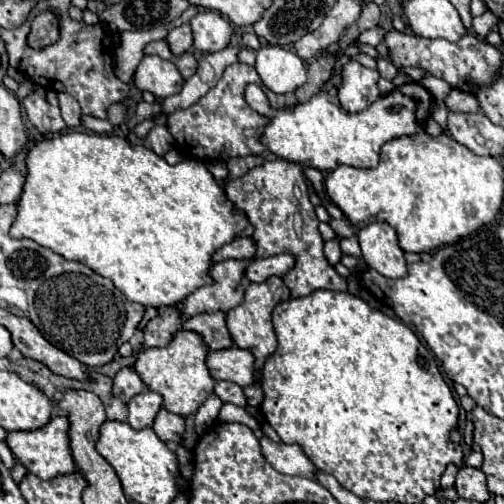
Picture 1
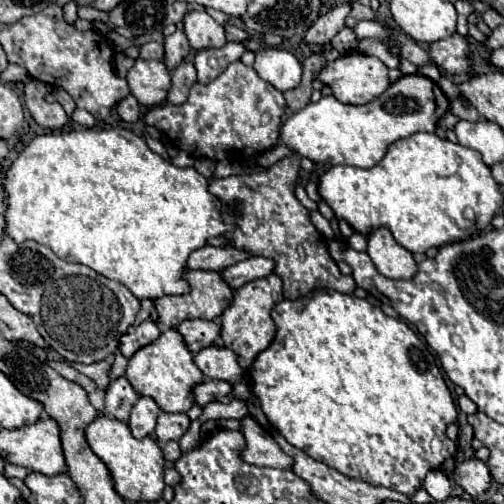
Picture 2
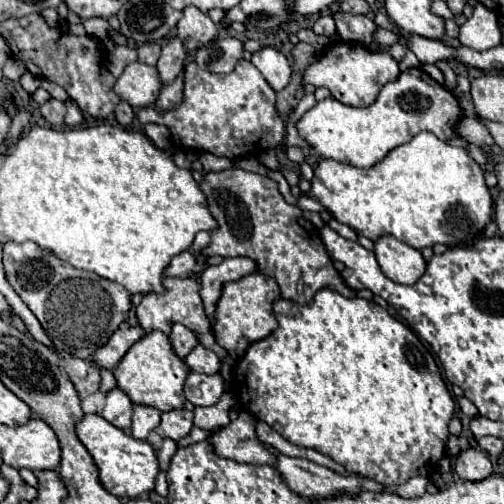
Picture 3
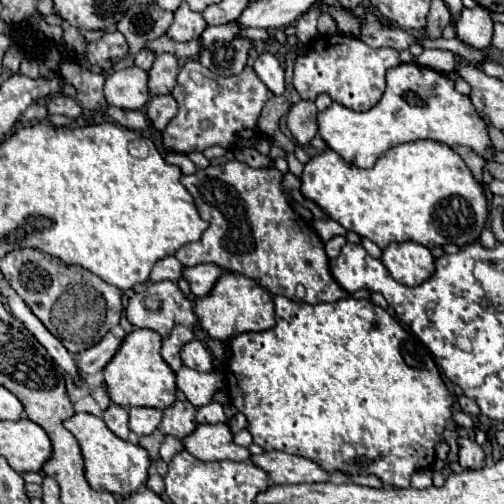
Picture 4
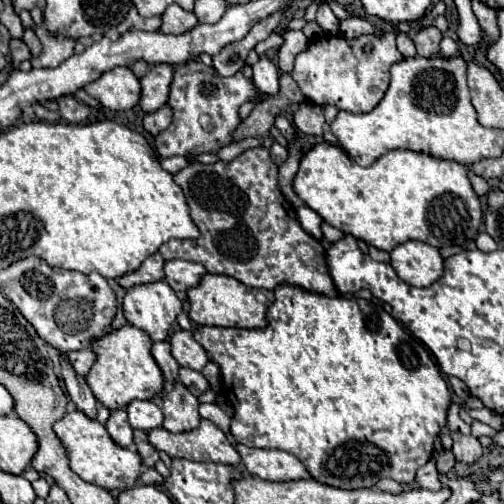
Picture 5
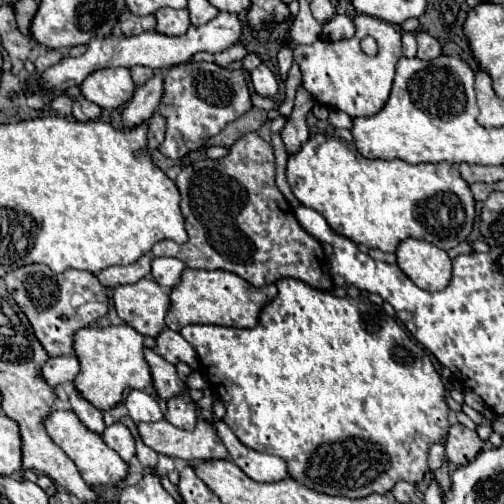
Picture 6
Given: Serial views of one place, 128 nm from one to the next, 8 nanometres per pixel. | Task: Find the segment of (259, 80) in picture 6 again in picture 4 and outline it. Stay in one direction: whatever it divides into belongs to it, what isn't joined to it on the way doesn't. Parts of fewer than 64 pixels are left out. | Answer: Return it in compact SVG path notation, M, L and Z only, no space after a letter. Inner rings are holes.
M260 54L254 62L254 72L272 94L284 94L284 70L272 54Z

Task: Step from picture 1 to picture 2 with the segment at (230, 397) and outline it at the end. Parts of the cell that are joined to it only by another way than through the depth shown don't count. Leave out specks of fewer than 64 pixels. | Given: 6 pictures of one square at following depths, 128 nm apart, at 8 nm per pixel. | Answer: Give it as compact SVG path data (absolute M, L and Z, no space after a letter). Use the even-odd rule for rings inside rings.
M202 380L192 388L194 402L204 408L208 402L216 402L218 398L226 396L232 390L232 386L226 380Z

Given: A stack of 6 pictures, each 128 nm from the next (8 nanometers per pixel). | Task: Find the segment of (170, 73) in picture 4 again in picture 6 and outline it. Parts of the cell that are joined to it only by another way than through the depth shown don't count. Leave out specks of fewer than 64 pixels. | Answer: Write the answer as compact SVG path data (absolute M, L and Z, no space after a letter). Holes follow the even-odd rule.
M154 74L154 78L150 78L144 86L136 88L132 100L126 104L122 112L122 124L126 128L134 128L144 120L148 120L156 112L160 98L162 98L162 74Z

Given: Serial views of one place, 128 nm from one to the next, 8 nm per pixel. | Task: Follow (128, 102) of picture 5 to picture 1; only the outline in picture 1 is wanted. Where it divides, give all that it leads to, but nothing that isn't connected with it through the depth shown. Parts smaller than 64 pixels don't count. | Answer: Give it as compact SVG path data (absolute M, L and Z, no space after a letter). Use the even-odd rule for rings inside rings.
M144 56L134 74L134 86L156 98L168 98L178 94L184 84L174 62L162 60L160 56Z

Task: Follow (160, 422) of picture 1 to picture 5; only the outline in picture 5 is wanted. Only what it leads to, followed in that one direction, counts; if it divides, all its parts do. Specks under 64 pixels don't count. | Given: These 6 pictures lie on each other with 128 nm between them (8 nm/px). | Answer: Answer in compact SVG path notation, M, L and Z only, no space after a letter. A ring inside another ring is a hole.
M176 380L172 392L162 398L162 412L164 412L164 428L170 432L188 432L200 424L198 406L200 402L180 380Z

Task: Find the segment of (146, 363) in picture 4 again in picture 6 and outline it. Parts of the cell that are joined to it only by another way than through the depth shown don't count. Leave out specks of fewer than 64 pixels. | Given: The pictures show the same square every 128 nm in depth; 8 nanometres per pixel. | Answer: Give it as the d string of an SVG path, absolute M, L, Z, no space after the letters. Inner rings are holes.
M106 326L106 328L80 328L74 336L74 354L80 360L80 372L74 380L74 388L98 410L112 410L120 404L130 388L148 388L152 384L150 368L142 354L144 336L134 328L122 326Z

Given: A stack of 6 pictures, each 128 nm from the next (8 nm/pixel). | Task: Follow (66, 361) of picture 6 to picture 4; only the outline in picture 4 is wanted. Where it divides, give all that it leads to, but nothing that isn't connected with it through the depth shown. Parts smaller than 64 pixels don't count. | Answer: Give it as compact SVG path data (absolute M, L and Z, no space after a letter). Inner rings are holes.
M106 334L98 344L94 344L92 348L80 352L80 360L78 360L78 368L80 368L81 375L88 376L88 374L96 374L100 372L108 360L116 354L120 346L120 338L116 338L114 334Z

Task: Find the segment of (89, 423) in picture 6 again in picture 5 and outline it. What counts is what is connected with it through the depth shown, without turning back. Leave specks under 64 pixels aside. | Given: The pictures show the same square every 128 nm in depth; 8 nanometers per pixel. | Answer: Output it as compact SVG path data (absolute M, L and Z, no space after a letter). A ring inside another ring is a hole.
M60 356L60 362L62 362L62 378L64 378L64 384L66 384L66 390L68 390L68 396L70 400L76 404L76 408L80 412L84 412L88 418L96 418L96 398L92 394L92 390L88 388L86 380L82 376L78 376L70 364L66 362L64 356Z

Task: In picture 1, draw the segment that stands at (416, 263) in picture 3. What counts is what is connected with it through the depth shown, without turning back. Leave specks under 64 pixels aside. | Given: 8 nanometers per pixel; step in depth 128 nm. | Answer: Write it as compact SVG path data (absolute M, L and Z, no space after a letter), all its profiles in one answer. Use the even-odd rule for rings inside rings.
M370 222L362 226L356 236L362 248L362 258L370 268L386 278L404 278L408 274L404 252L398 246L396 230L390 224Z

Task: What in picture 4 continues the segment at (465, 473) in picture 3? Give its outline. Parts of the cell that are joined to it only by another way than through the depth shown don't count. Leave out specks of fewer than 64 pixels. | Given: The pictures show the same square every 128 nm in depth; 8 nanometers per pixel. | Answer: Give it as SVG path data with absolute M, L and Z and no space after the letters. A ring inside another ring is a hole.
M458 438L458 462L462 468L482 468L484 450L474 438Z

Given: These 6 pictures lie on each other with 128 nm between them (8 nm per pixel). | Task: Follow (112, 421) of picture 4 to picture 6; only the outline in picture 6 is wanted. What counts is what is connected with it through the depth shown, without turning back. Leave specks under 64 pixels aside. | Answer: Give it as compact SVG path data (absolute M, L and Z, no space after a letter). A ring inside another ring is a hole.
M112 424L104 430L104 442L118 452L118 456L124 462L130 462L130 458L134 456L134 438L130 434L130 430L124 424Z

